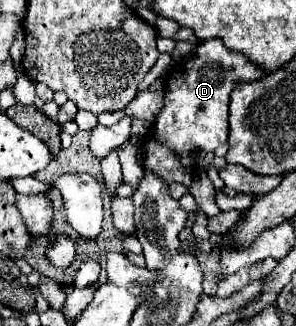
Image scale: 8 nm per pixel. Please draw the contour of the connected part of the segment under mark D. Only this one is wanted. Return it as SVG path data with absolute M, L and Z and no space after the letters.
M209 39L209 41L201 41L197 45L197 53L193 57L189 57L183 65L179 65L171 77L167 79L167 91L165 91L165 105L161 109L161 113L155 119L153 125L153 137L157 139L159 145L143 145L141 147L141 155L143 155L143 167L155 171L159 177L163 177L167 183L171 181L179 181L185 183L189 187L191 183L191 165L189 160L192 158L192 150L195 147L201 149L217 149L219 145L227 143L229 137L229 95L231 91L239 85L239 83L249 83L255 79L263 79L267 73L261 67L255 67L255 63L251 63L247 57L239 55L237 51L231 51L223 45L221 39Z

